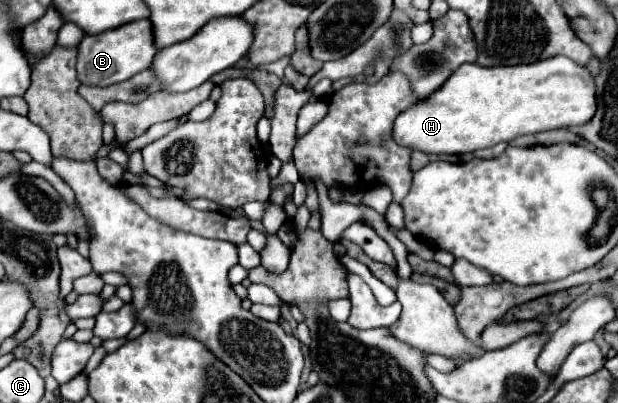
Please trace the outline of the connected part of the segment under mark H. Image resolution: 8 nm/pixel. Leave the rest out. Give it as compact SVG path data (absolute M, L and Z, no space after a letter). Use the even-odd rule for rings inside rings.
M551 57L545 61L515 67L479 67L477 63L465 63L451 73L447 83L443 83L439 91L433 91L429 97L399 113L393 123L391 137L395 139L395 143L411 147L411 151L461 155L493 147L499 141L513 141L515 137L527 133L583 125L591 119L591 115L595 115L595 107L595 83L589 71L567 57Z

